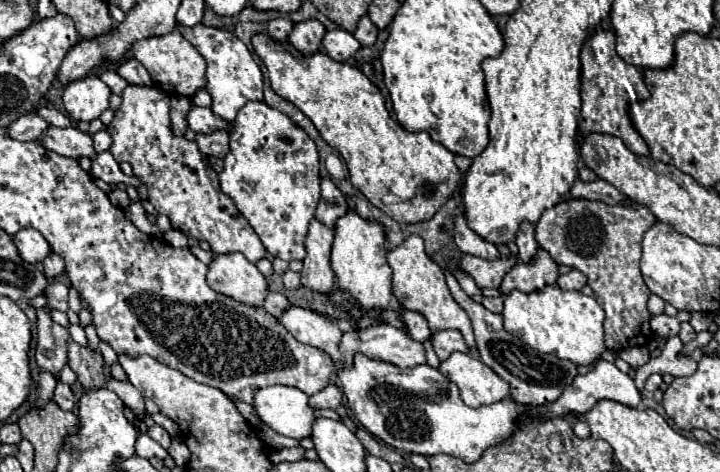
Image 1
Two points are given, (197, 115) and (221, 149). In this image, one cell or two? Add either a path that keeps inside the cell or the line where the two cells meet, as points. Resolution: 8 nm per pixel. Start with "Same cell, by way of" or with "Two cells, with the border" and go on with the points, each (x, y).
Two cells, with the border (197, 134), (209, 135), (210, 133), (214, 133), (214, 131), (227, 131), (228, 133)

